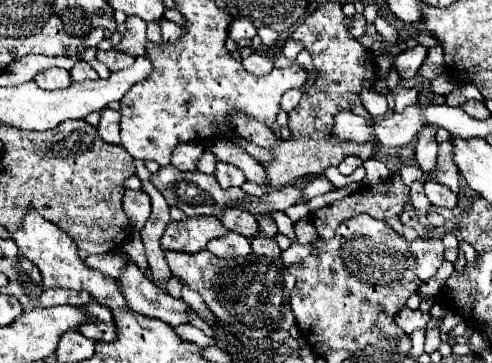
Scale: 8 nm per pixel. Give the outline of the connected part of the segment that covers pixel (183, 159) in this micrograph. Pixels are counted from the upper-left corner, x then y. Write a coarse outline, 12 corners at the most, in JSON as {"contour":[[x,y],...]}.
{"contour":[[179,144],[171,164],[183,172],[197,172],[197,160],[205,146]]}

